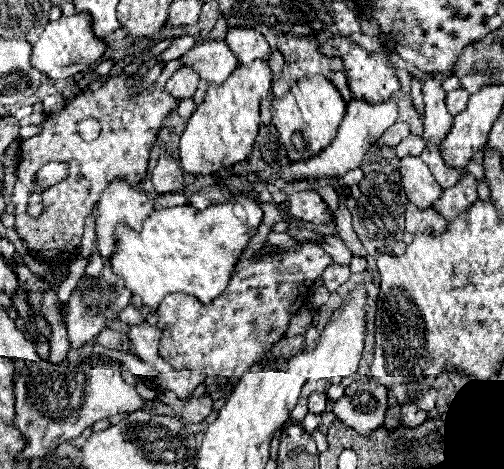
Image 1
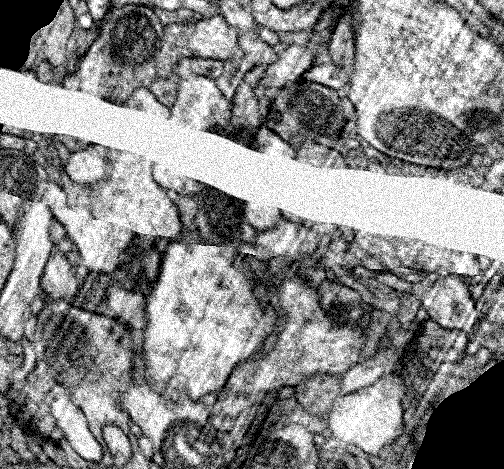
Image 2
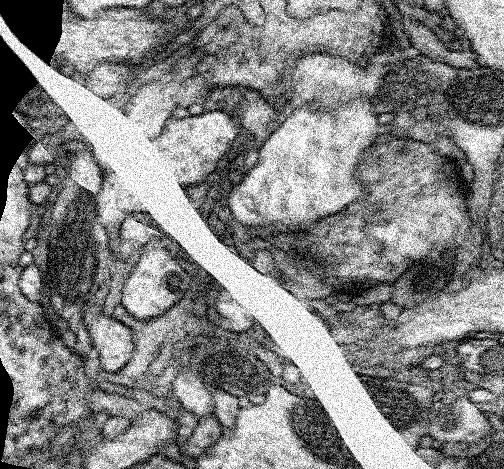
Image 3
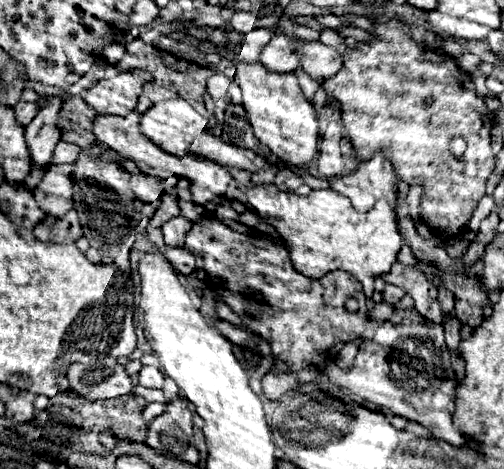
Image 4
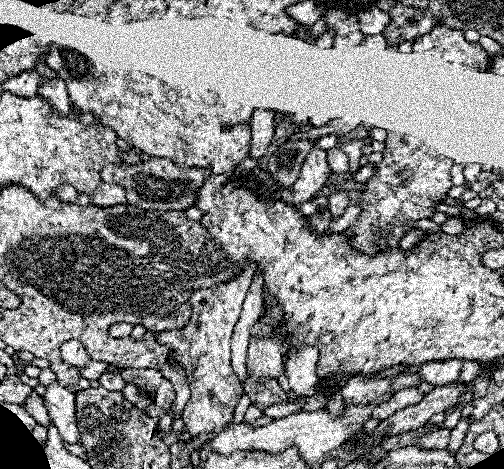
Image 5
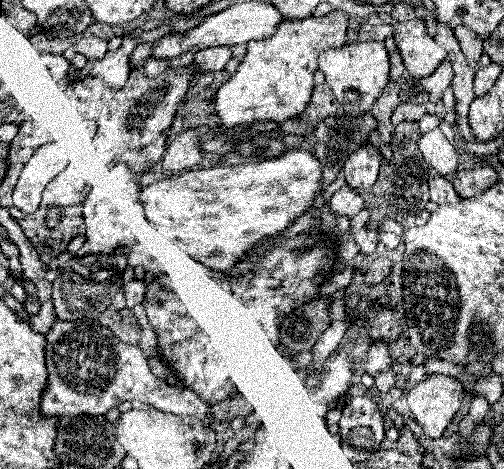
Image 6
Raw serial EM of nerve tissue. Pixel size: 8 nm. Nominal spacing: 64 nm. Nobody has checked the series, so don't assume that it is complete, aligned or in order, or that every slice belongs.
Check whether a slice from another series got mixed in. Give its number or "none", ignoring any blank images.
5

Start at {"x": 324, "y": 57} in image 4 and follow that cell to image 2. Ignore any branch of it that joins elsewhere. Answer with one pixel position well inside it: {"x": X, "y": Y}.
{"x": 58, "y": 281}

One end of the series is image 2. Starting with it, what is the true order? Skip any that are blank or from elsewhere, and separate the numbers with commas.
2, 6, 3, 1, 4

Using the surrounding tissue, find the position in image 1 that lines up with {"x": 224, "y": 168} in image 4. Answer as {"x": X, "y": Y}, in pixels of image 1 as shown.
{"x": 290, "y": 191}

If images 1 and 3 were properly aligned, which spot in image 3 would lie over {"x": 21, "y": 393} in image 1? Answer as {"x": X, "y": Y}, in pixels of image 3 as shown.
{"x": 499, "y": 72}

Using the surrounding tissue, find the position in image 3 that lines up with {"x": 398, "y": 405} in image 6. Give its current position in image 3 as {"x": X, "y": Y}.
{"x": 446, "y": 379}

